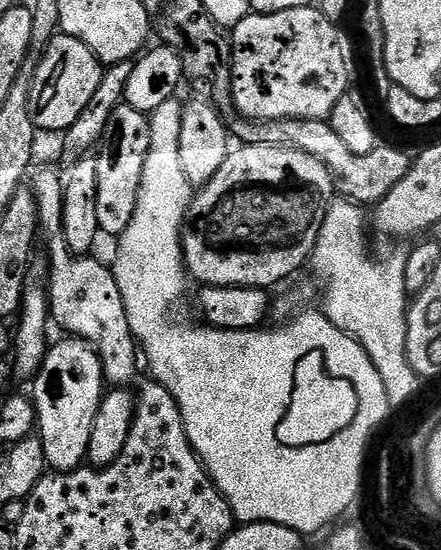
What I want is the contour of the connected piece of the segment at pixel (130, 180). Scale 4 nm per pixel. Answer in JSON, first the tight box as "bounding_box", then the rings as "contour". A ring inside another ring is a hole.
{"bounding_box":[96,105,152,237],"contour":[[[123,105],[114,110],[112,117],[108,117],[108,125],[96,155],[100,169],[100,198],[96,205],[100,230],[120,237],[128,229],[136,213],[144,177],[144,163],[148,161],[151,145],[152,129],[147,112]]]}

